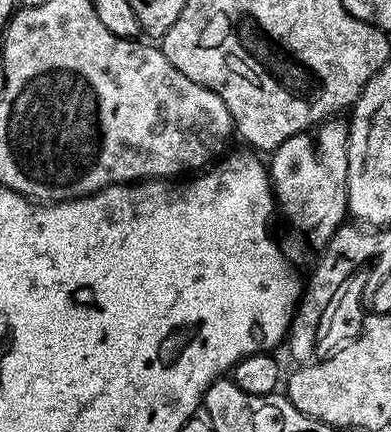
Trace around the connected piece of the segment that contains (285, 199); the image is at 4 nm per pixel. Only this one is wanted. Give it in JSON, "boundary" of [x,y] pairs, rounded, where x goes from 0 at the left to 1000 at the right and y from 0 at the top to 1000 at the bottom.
{"boundary":[[[849,271],[803,296],[801,310],[752,313],[688,359],[693,440],[703,447],[711,486],[734,495],[749,523],[785,535],[785,553],[808,576],[857,546],[857,532],[880,523],[893,498],[887,310],[890,278]]]}

